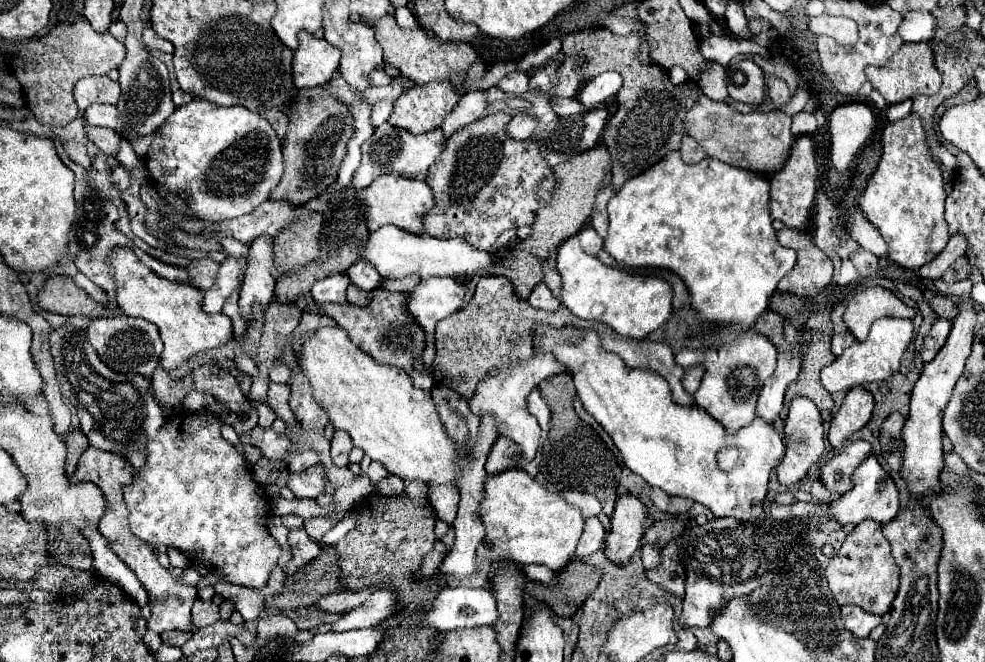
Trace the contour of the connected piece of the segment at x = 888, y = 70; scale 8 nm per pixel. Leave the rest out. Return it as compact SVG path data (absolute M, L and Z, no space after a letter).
M902 43L894 57L884 67L868 67L866 77L888 105L906 101L914 95L934 95L940 89L940 73L934 67L934 55L928 43Z

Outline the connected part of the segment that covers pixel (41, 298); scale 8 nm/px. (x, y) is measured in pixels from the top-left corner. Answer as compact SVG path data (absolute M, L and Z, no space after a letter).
M52 275L38 293L38 305L44 311L58 315L90 315L90 317L110 317L110 309L94 303L70 277Z

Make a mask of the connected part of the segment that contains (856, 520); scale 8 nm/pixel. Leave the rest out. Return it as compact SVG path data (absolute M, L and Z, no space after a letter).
M874 455L866 457L866 461L860 463L860 467L852 473L852 481L854 481L854 489L844 493L829 508L830 514L834 515L834 519L838 523L842 526L847 524L858 525L864 519L872 519L876 523L888 523L888 521L892 521L896 517L896 513L900 511L898 489L896 489L894 481L886 475L886 471L878 465Z

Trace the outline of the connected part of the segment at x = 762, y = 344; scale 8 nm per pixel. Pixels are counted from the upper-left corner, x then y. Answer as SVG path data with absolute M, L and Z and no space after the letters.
M748 331L738 335L732 343L720 345L718 349L682 349L676 353L676 363L682 367L704 365L706 373L702 377L700 389L694 393L694 401L700 409L710 413L718 423L722 423L730 433L748 427L756 417L756 401L764 381L776 369L776 347L760 333Z

